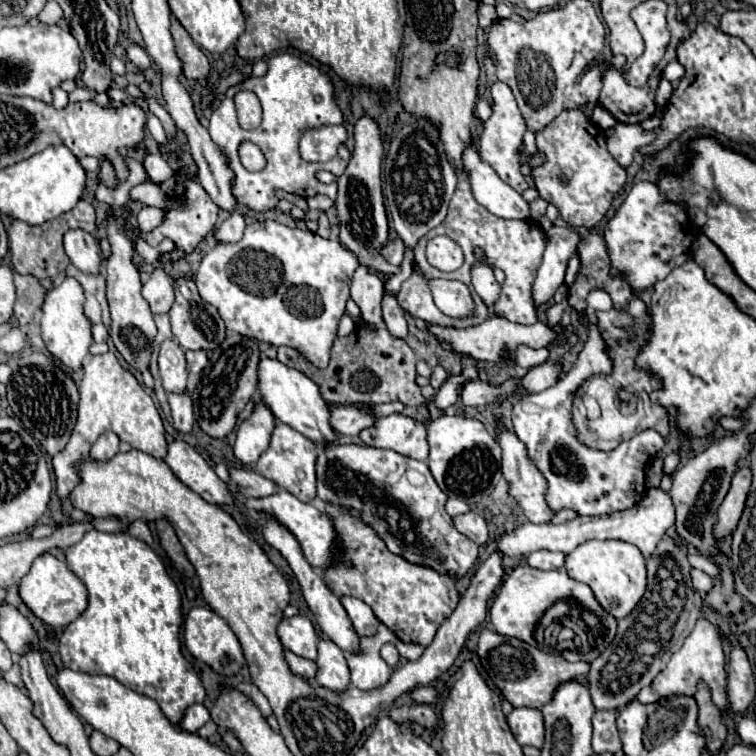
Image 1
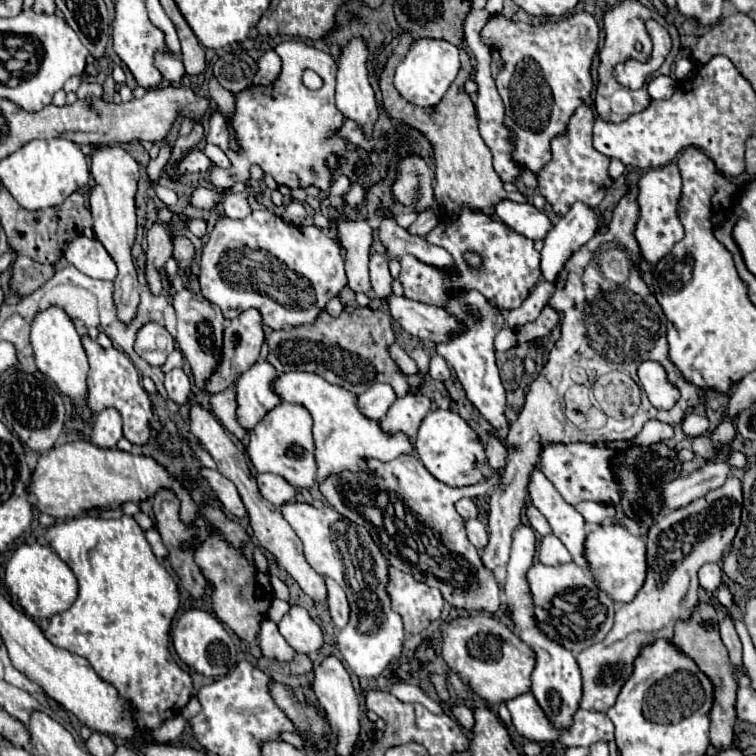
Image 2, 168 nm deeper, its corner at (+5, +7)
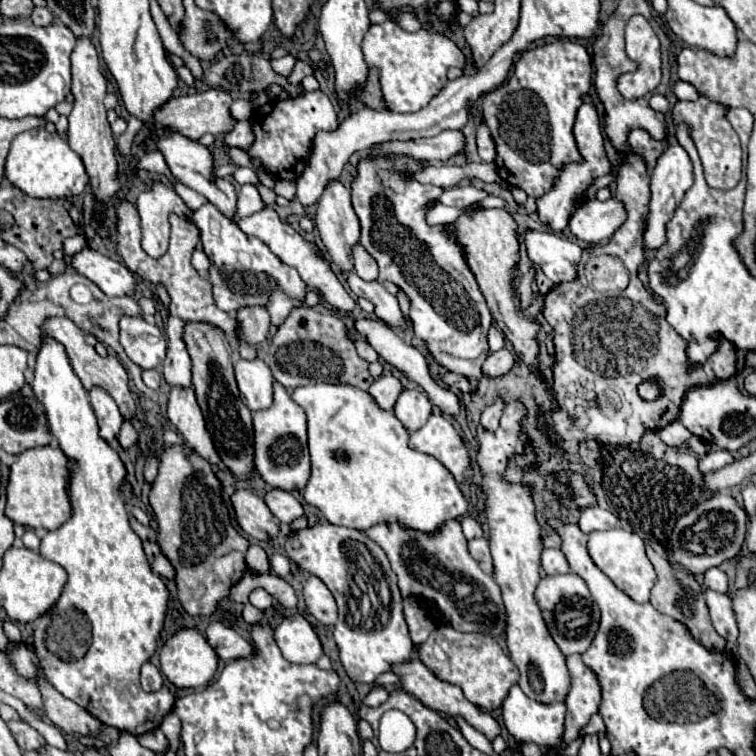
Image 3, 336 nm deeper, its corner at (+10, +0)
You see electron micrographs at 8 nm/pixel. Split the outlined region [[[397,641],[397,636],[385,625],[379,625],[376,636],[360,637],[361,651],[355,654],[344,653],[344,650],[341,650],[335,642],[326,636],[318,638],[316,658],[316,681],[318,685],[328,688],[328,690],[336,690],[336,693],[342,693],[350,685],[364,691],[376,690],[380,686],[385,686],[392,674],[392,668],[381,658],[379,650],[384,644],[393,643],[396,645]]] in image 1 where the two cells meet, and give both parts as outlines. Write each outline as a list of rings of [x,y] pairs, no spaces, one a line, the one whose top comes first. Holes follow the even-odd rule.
[[[379,625],[376,636],[360,637],[361,651],[346,655],[350,685],[364,691],[385,686],[392,674],[392,668],[381,658],[379,650],[384,644],[396,645],[397,641],[397,636],[385,625]]]
[[[324,636],[318,638],[316,681],[320,687],[342,693],[350,686],[346,653],[335,642]]]

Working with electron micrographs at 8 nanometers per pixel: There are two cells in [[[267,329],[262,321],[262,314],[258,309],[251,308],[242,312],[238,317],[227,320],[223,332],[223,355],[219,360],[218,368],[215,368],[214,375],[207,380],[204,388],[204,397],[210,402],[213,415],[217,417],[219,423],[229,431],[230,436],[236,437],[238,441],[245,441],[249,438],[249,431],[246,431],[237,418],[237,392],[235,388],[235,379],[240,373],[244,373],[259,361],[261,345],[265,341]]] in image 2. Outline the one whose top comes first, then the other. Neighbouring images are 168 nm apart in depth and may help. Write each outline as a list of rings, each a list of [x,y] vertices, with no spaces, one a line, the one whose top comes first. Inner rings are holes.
[[[251,308],[242,312],[238,317],[227,320],[223,332],[223,355],[219,360],[218,368],[215,368],[214,375],[207,380],[204,393],[214,394],[226,390],[228,387],[235,386],[235,379],[240,373],[244,373],[259,361],[261,345],[265,341],[267,329],[262,321],[262,314],[258,309]]]
[[[235,386],[228,387],[219,393],[204,393],[204,397],[210,402],[213,415],[229,431],[230,436],[236,437],[238,441],[245,441],[249,438],[249,431],[240,425],[237,418],[238,402]]]

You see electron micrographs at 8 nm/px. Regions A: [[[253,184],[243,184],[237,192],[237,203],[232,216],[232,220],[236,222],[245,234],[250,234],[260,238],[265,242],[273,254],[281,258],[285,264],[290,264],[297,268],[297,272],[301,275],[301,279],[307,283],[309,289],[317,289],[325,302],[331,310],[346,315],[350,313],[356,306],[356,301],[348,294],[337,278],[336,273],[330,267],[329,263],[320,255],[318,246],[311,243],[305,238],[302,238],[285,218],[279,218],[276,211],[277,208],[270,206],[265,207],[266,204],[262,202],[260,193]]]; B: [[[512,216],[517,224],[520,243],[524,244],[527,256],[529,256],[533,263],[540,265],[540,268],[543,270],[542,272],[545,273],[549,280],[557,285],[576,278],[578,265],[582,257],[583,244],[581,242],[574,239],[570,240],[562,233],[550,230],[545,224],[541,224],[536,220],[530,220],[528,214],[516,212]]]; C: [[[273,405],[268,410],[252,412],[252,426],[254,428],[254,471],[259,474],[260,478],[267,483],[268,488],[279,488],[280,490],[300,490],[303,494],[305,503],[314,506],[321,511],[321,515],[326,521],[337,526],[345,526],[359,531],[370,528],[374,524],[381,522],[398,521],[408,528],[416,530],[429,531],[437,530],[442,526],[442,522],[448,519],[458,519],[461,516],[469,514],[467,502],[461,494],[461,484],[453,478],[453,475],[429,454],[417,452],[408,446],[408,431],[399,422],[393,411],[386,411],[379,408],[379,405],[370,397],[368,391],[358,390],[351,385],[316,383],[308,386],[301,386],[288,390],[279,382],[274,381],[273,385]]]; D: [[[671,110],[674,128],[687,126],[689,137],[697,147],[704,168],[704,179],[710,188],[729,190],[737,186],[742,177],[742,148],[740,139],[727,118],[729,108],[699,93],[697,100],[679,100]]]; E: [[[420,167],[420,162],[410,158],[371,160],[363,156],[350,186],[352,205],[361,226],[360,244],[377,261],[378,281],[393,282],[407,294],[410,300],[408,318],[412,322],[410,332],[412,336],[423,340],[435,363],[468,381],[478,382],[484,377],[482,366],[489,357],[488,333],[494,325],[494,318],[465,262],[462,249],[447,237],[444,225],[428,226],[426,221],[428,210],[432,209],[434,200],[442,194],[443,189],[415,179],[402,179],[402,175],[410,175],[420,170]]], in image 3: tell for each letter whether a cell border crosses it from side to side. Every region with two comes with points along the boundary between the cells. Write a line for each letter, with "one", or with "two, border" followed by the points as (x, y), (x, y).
A: two, border (264, 207), (250, 215), (236, 222)
B: two, border (549, 230), (529, 227), (519, 238)
C: two, border (290, 391), (289, 396), (304, 411), (307, 425), (310, 476), (304, 485), (303, 491)
D: one
E: one

